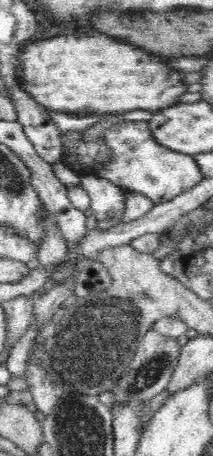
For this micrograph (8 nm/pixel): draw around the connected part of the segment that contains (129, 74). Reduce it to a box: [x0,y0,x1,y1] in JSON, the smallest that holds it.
[17,34,187,115]

